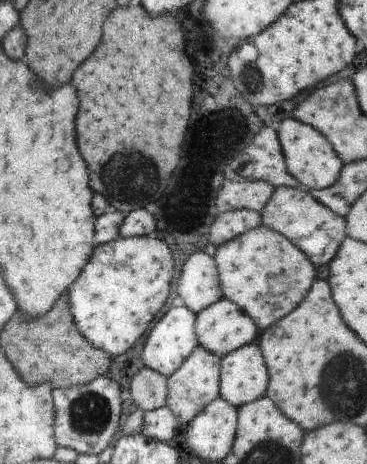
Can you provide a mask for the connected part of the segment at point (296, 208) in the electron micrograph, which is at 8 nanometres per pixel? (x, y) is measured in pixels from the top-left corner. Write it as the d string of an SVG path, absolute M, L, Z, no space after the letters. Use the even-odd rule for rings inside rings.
M275 187L268 203L261 211L264 227L273 229L289 239L293 244L299 245L306 257L316 268L329 265L330 260L338 253L340 244L347 236L346 220L341 215L332 213L328 207L316 201L310 192L302 188Z

